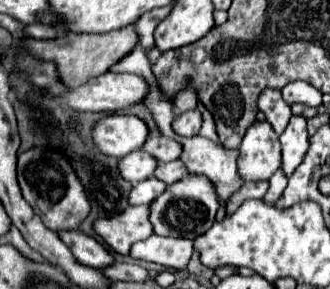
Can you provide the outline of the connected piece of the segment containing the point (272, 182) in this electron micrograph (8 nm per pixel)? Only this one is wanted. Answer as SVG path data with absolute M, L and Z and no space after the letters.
M279 169L277 173L275 173L275 177L271 177L269 179L269 189L267 189L267 193L265 193L265 201L267 203L271 203L271 205L275 205L275 201L281 197L281 193L283 193L283 189L287 187L287 179L285 179L285 175L283 175L283 171Z

